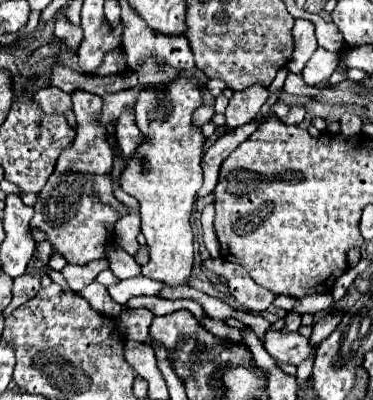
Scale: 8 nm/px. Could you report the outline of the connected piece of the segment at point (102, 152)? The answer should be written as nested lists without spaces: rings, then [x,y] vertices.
[[[75,91],[71,95],[71,101],[73,101],[73,111],[75,111],[75,139],[73,139],[73,145],[63,149],[63,153],[59,155],[57,159],[57,165],[55,165],[55,173],[47,179],[47,185],[43,185],[43,189],[39,191],[39,199],[37,203],[33,205],[35,209],[35,215],[31,219],[31,225],[29,225],[29,233],[33,229],[39,229],[47,235],[47,241],[51,243],[53,247],[53,255],[61,255],[67,259],[67,263],[75,263],[75,265],[85,265],[89,261],[95,261],[95,259],[107,259],[107,251],[105,247],[107,245],[115,245],[115,223],[117,219],[121,217],[111,205],[107,203],[101,203],[95,189],[93,189],[93,175],[107,175],[113,171],[113,151],[111,151],[111,145],[107,141],[107,131],[103,129],[103,125],[99,125],[101,121],[101,107],[103,107],[103,101],[101,97],[95,97],[93,93],[87,93],[87,91]]]

